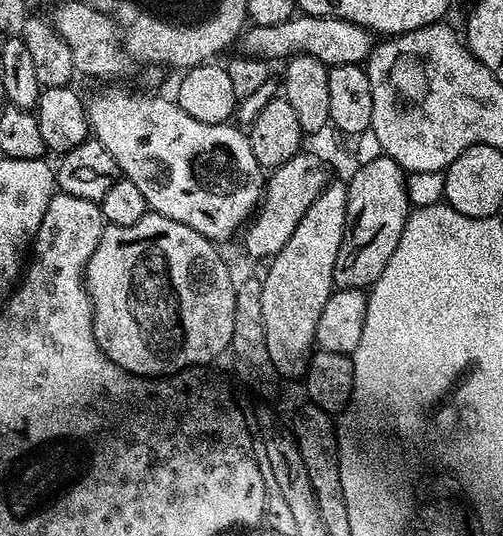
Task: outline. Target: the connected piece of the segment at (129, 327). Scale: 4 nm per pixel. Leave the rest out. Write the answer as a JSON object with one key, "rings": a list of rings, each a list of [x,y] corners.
{"rings":[[[149,212],[142,216],[140,220],[134,220],[134,224],[126,224],[125,226],[113,226],[111,224],[105,225],[104,231],[102,232],[98,244],[94,248],[92,254],[89,256],[87,262],[84,263],[84,285],[88,287],[88,295],[92,301],[92,336],[96,339],[96,343],[106,352],[111,362],[118,364],[123,367],[124,370],[128,370],[131,374],[143,374],[145,376],[167,376],[175,374],[182,370],[189,368],[199,367],[201,364],[208,364],[204,362],[212,362],[216,357],[219,356],[223,350],[227,351],[232,344],[232,337],[234,336],[234,310],[236,304],[236,288],[237,283],[232,282],[232,274],[228,271],[228,266],[224,263],[224,258],[219,254],[217,243],[213,242],[211,238],[207,238],[204,234],[199,234],[194,228],[190,228],[186,224],[181,222],[175,222],[170,220],[166,216],[155,212]]]}

